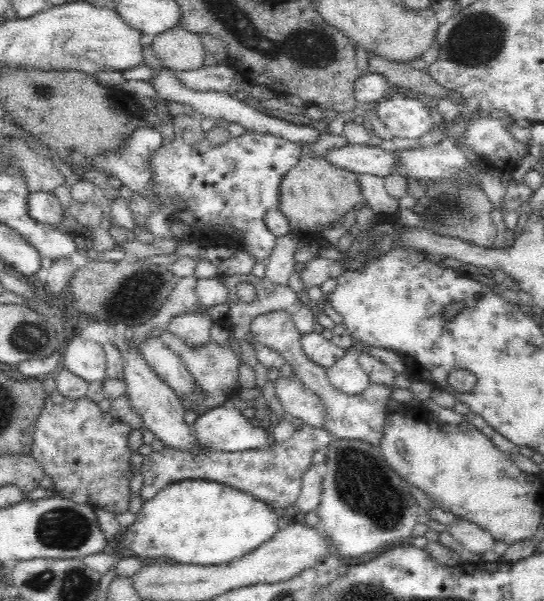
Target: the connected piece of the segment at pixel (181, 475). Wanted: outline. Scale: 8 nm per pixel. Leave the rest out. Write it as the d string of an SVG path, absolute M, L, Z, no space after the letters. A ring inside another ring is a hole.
M302 425L287 442L281 444L270 442L263 449L223 452L204 447L197 456L193 456L188 452L163 447L144 456L140 467L143 487L139 490L139 496L142 501L149 501L169 484L202 479L240 490L256 500L265 502L265 505L277 512L285 512L297 501L302 486L301 476L311 466L313 453L317 450L326 450L329 443L327 430Z

